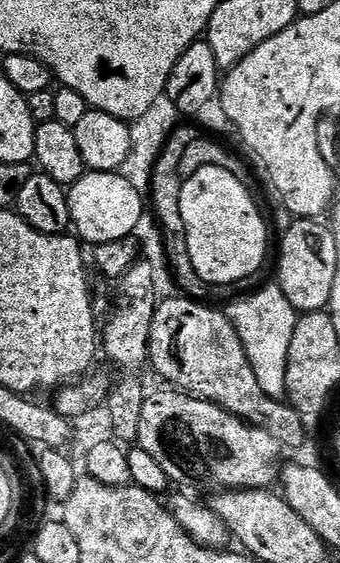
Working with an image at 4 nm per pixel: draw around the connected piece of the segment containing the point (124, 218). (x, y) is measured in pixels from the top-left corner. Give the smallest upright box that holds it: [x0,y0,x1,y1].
[68,170,144,244]

